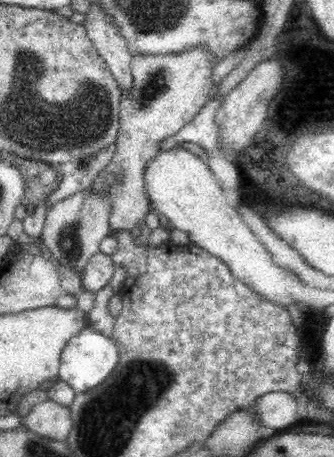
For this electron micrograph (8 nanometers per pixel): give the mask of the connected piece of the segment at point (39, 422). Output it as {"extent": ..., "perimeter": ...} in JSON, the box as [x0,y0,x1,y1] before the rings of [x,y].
{"extent":[22,399,72,441],"perimeter":[[[48,399],[37,403],[22,421],[35,434],[66,441],[72,426],[72,414],[66,406]]]}

